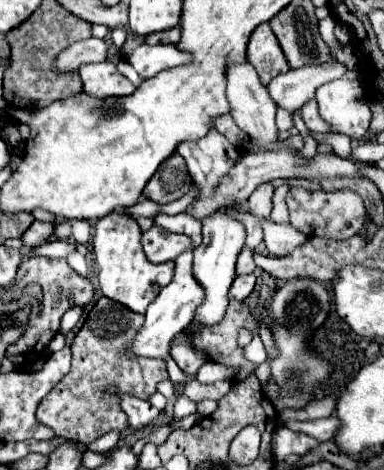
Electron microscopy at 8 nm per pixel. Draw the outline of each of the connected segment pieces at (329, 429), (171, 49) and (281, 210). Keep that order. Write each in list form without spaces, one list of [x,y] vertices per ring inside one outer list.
[[[335,415],[325,417],[325,419],[315,419],[315,421],[293,421],[289,423],[295,431],[301,433],[311,433],[315,439],[319,441],[329,441],[335,433],[335,429],[339,427],[339,419]]]
[[[139,45],[127,59],[135,71],[149,79],[153,75],[157,75],[163,69],[171,69],[171,67],[181,67],[183,63],[191,63],[191,55],[187,55],[185,51],[179,51],[177,45]]]
[[[288,185],[277,187],[273,195],[273,209],[269,219],[276,223],[289,224],[289,212],[285,203],[285,197],[289,191]]]

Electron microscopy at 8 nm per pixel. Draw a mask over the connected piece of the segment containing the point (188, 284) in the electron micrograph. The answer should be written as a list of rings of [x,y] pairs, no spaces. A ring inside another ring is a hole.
[[[181,253],[177,259],[175,259],[175,275],[173,275],[173,281],[163,287],[163,291],[151,301],[151,305],[147,307],[147,321],[145,325],[141,327],[141,331],[137,333],[133,345],[131,345],[131,351],[135,355],[141,355],[141,357],[163,357],[167,359],[167,367],[169,367],[169,379],[181,387],[185,385],[185,373],[177,367],[177,363],[169,357],[169,343],[173,339],[173,335],[177,335],[179,331],[183,331],[195,317],[195,307],[199,307],[199,303],[203,303],[203,289],[199,289],[199,283],[195,283],[193,275],[191,275],[191,259],[193,259],[193,253]]]

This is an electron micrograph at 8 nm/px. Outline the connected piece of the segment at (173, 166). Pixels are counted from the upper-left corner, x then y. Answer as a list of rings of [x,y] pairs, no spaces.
[[[173,153],[159,165],[157,173],[145,185],[143,193],[151,201],[165,205],[181,199],[189,189],[191,189],[191,177],[187,173],[185,159],[179,153]]]

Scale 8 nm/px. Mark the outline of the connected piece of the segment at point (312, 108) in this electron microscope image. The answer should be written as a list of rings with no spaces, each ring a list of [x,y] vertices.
[[[311,99],[311,101],[307,101],[303,107],[303,121],[307,123],[307,127],[311,129],[311,131],[329,131],[329,127],[327,127],[327,123],[323,123],[321,121],[321,115],[319,115],[319,109],[317,109],[317,101],[315,99]]]

